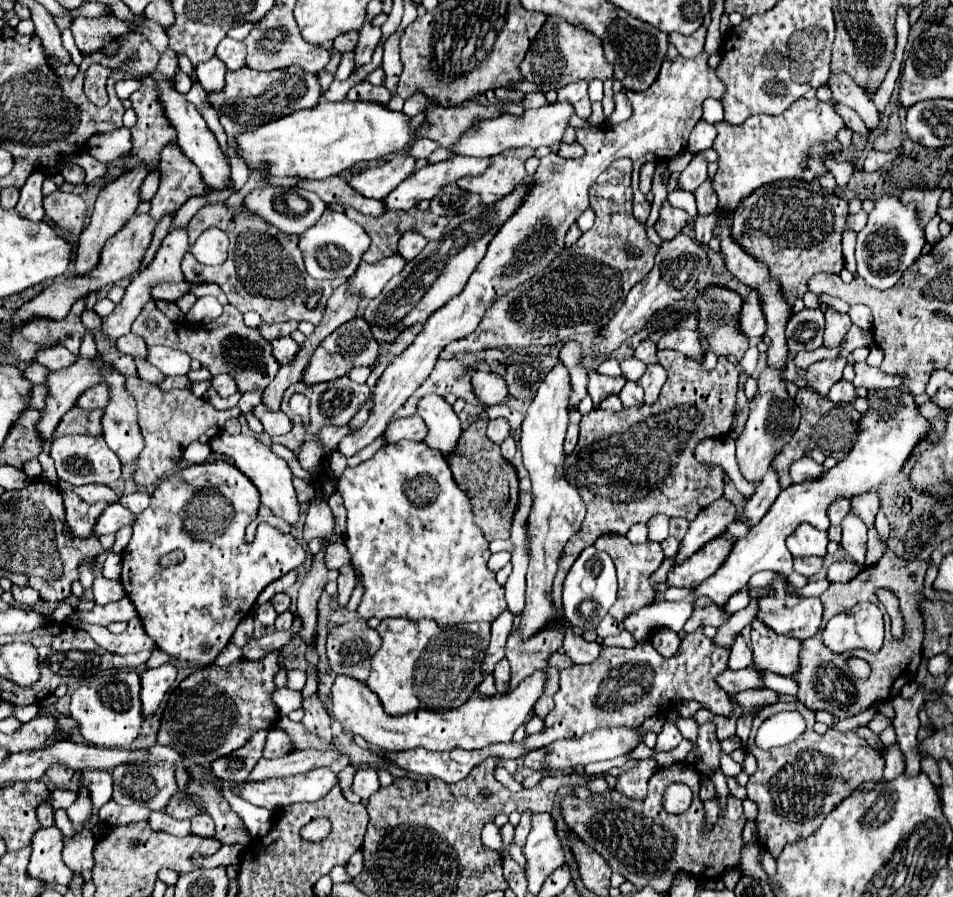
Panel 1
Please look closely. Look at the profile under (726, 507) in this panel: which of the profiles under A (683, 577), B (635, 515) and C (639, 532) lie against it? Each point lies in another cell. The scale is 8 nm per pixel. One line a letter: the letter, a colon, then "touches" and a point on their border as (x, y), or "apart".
A: touches (699, 548)
B: touches (704, 507)
C: apart

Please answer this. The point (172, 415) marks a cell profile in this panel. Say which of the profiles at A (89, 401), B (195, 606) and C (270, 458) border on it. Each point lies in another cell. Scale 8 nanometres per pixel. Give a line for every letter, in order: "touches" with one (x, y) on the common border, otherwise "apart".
A: apart
B: touches (164, 477)
C: touches (215, 435)

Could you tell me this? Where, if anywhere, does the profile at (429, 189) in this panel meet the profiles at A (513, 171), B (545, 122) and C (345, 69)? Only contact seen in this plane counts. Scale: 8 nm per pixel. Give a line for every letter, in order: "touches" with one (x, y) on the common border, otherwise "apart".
A: touches (473, 174)
B: touches (470, 156)
C: apart

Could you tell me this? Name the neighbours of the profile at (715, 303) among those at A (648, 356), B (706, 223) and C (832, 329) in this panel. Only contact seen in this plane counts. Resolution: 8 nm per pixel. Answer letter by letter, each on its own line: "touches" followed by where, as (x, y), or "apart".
A: apart
B: apart
C: apart

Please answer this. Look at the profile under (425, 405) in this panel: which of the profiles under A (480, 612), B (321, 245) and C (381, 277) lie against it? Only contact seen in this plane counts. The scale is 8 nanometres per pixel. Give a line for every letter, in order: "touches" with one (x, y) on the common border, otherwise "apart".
A: touches (436, 451)
B: apart
C: apart

